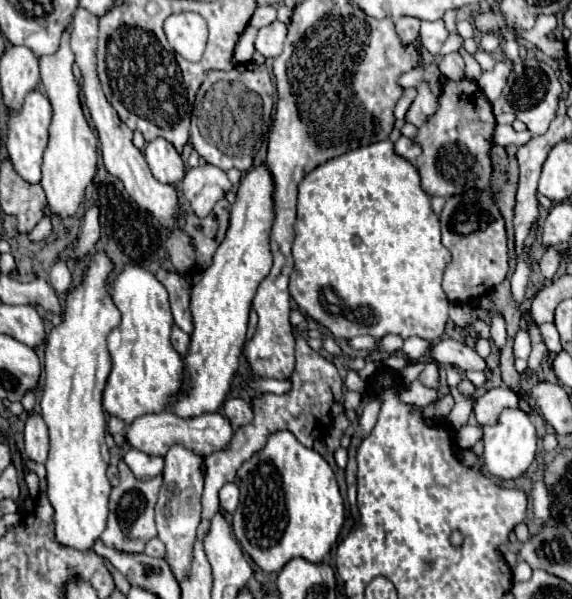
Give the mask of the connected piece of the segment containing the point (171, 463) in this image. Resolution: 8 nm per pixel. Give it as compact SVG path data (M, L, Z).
M182 445L170 447L164 457L164 483L156 503L156 525L158 539L166 545L166 561L178 583L182 583L188 577L188 569L192 569L192 551L196 543L196 529L200 525L200 497L204 485L200 465L202 457L186 451Z

